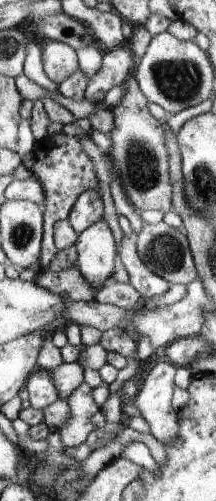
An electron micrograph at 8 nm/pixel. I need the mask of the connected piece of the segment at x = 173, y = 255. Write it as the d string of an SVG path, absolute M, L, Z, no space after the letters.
M160 221L158 224L143 224L143 230L134 236L143 264L160 278L172 284L191 285L199 279L198 269L190 248L190 241L183 229L171 228Z

